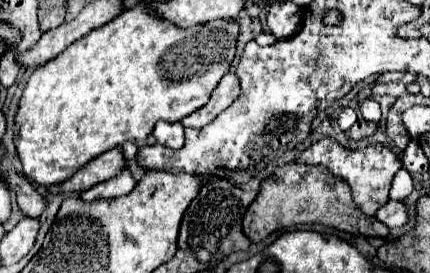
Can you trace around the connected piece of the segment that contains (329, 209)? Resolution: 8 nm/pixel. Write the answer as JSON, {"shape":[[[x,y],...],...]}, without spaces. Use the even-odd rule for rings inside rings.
{"shape":[[[291,163],[279,167],[273,173],[273,177],[261,181],[261,191],[243,217],[243,231],[251,241],[259,243],[273,231],[279,231],[281,227],[285,229],[289,225],[301,225],[301,223],[321,223],[353,235],[373,235],[373,237],[389,235],[389,229],[379,219],[367,217],[355,207],[351,199],[351,189],[345,181],[337,179],[325,167]]]}

